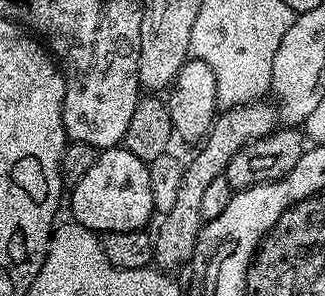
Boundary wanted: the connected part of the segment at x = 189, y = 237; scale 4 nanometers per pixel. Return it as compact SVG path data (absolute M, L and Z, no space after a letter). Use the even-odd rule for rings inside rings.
M258 100L248 102L242 106L230 106L222 109L213 120L213 127L209 129L200 143L197 155L190 162L184 163L183 180L179 183L179 193L171 212L167 212L160 219L153 239L153 261L156 269L166 272L177 272L180 266L188 267L193 261L193 253L201 235L203 219L199 208L206 189L215 181L215 176L225 173L227 164L231 164L231 156L239 152L254 138L262 138L276 129L279 124L277 107L272 101Z

